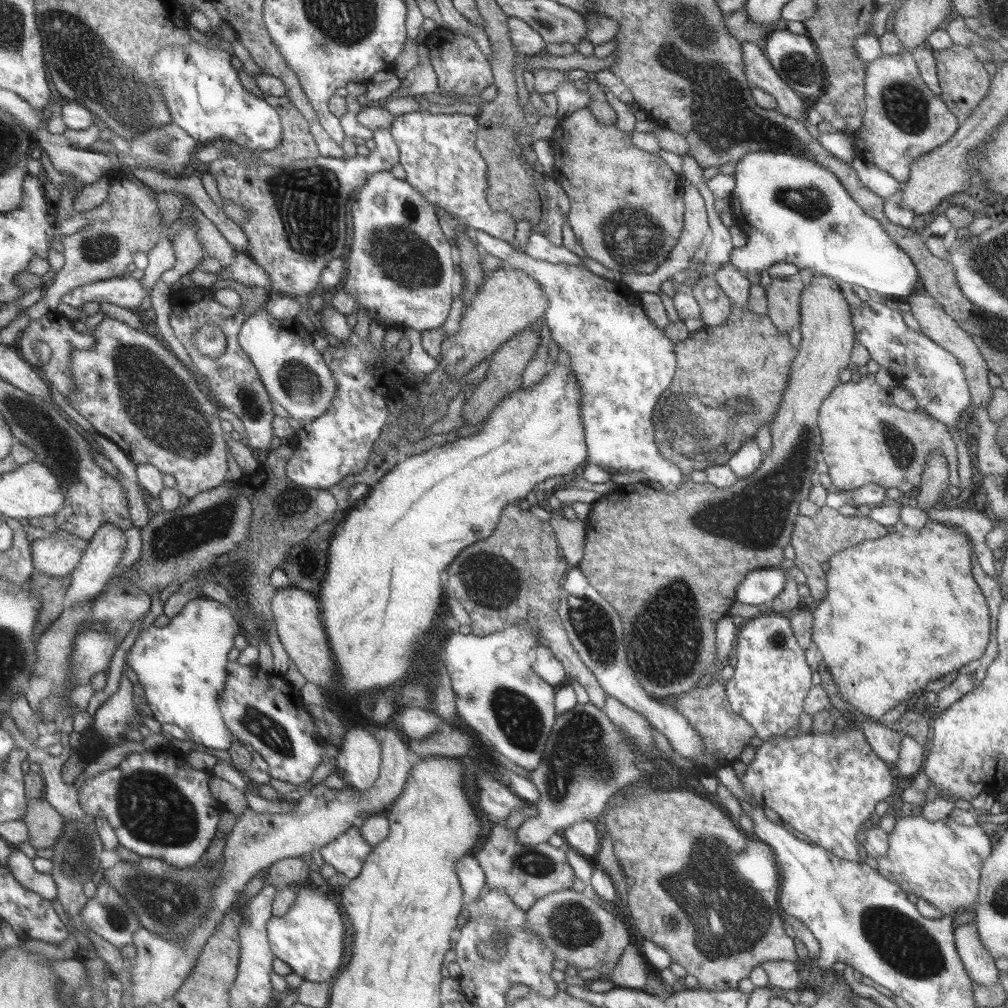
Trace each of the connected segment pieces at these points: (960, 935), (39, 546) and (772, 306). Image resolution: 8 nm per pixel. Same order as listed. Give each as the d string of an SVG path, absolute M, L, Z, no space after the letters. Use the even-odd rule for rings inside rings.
M974 922L958 926L953 930L957 953L965 966L968 976L984 986L992 986L1001 975L994 958L981 943Z
M42 537L31 541L31 555L36 569L64 578L78 566L83 552L66 539Z
M799 272L781 279L778 277L764 288L768 302L767 316L782 334L790 333L792 328L800 325L801 295L806 285L806 277Z

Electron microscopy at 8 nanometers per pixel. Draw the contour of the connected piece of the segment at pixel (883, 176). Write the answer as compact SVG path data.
M858 156L852 159L851 165L857 171L861 181L878 196L883 199L888 197L897 199L900 195L903 183L890 176L888 172L879 169L878 165L864 162Z

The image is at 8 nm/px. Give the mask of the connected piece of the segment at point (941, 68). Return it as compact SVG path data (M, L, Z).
M952 45L946 50L933 50L936 55L937 73L940 75L940 99L959 120L967 119L990 92L991 77L984 64L975 56L973 50L962 45Z

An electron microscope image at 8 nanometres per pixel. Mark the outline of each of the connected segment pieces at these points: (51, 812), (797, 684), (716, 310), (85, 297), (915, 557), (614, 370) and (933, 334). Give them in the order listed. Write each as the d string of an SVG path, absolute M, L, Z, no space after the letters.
M45 799L29 800L29 809L20 818L28 828L29 843L34 849L50 849L62 836L66 819Z
M762 614L739 627L734 654L735 673L724 686L734 712L745 718L763 741L798 728L798 716L802 714L802 704L812 688L813 676L804 650L791 629L789 614Z
M703 276L692 285L689 293L701 308L701 322L708 327L724 325L731 314L731 303L712 276Z
M131 276L114 277L91 282L70 293L62 295L61 302L79 309L87 302L115 304L125 309L136 310L149 290L140 279Z
M929 519L918 532L909 533L905 536L896 532L888 532L882 538L865 540L850 548L839 550L827 560L831 565L831 569L825 574L828 582L828 592L821 601L812 603L814 611L811 632L813 644L818 648L820 661L832 675L838 687L840 698L862 712L862 716L878 721L884 716L884 713L896 708L901 702L906 702L906 700L912 702L928 682L942 679L944 674L950 674L954 670L958 671L965 664L978 660L984 654L991 638L991 622L993 620L990 618L985 596L973 578L971 548L974 547L974 544L972 540L967 538L968 536L959 532L959 530L955 530L950 523L936 522Z
M473 229L471 235L477 239L477 244L484 253L502 258L509 268L526 271L541 284L542 292L548 295L546 324L561 355L570 360L570 371L576 377L581 390L580 415L585 424L586 443L590 448L589 463L612 472L644 472L647 483L651 480L658 482L664 491L679 488L687 478L682 474L682 470L660 453L656 443L656 427L653 425L656 404L674 382L678 369L676 344L646 316L637 294L619 281L599 277L584 266L542 262L526 253L515 251L514 246L504 239L494 238L494 235L486 234L482 230Z
M922 286L922 290L908 298L908 304L910 304L911 313L922 330L922 334L928 335L930 339L934 339L934 342L938 343L938 346L949 350L950 354L954 354L954 358L958 358L958 364L962 366L966 382L968 382L970 387L971 408L969 408L968 413L970 418L973 418L973 410L976 407L987 408L988 402L992 398L992 386L988 381L990 371L988 364L984 361L982 354L980 354L981 350L976 346L976 342L972 340L972 336L958 326L958 322L952 316L949 316L948 312L942 308L940 302L937 302L929 292L926 292L924 286Z

